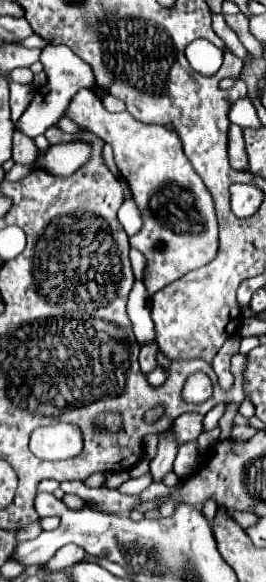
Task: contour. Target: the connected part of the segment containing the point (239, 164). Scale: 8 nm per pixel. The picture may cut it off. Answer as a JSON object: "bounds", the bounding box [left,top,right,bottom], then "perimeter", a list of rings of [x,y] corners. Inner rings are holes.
{"bounds":[228,125,246,171],"perimeter":[[[230,125],[228,131],[228,159],[230,159],[230,167],[238,171],[246,171],[246,149],[242,139],[242,127],[238,125]]]}

